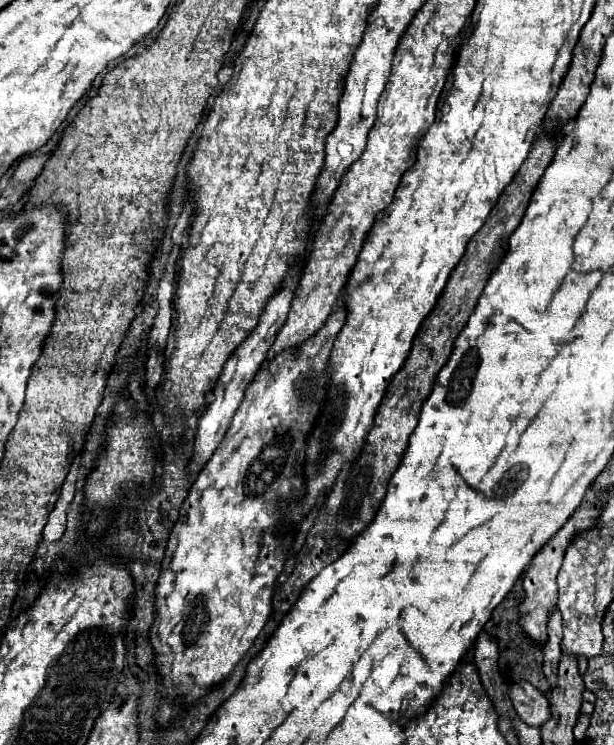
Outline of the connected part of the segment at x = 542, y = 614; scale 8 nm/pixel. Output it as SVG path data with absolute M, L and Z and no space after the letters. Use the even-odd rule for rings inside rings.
M576 509L576 513L568 519L568 523L536 553L530 569L524 573L524 599L522 599L522 605L520 605L520 625L524 627L528 637L538 641L540 645L548 641L548 635L546 635L548 623L546 621L548 621L550 609L556 605L556 589L558 589L556 575L562 567L564 551L566 551L568 543L572 541L572 537L576 535L576 529L586 529L588 525L592 525L592 509Z

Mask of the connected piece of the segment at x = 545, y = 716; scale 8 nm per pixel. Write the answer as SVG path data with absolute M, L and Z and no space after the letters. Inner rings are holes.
M518 681L512 685L510 699L514 705L514 711L526 725L542 727L550 717L550 703L548 697L542 695L536 687L532 687L528 681Z

